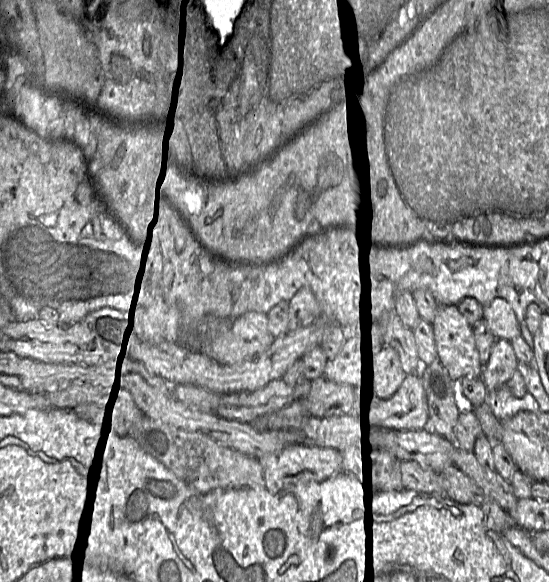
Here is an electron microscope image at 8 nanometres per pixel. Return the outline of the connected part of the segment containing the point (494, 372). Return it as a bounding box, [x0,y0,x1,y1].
[482,339,517,399]

